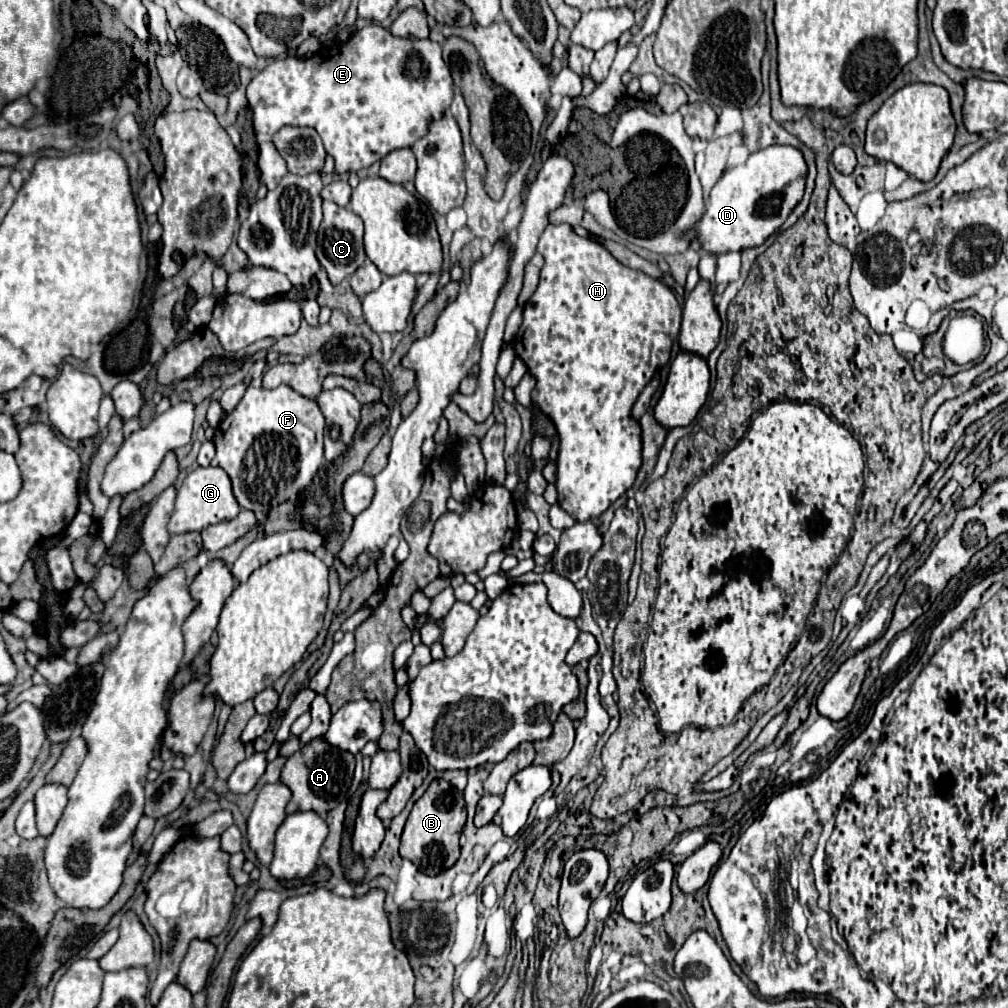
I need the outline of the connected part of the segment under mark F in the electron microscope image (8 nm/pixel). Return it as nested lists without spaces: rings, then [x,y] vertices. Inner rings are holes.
[[[285,384],[273,390],[249,386],[235,410],[215,430],[217,454],[211,466],[227,472],[241,508],[265,516],[279,504],[295,502],[326,465],[324,429],[325,416],[317,400],[301,396]]]

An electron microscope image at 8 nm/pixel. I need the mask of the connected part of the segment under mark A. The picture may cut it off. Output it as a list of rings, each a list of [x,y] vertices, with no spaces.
[[[315,738],[303,744],[301,750],[297,750],[293,756],[287,758],[281,772],[281,782],[289,786],[293,792],[293,798],[287,804],[287,814],[313,810],[319,816],[325,816],[347,796],[347,790],[353,780],[353,770],[355,770],[355,756],[351,752],[333,748],[331,744],[325,744],[323,738]]]

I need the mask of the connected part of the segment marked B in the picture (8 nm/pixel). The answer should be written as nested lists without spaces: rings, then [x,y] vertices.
[[[433,780],[427,792],[415,802],[407,818],[399,854],[411,860],[427,876],[437,876],[445,872],[459,858],[459,836],[465,826],[465,820],[467,820],[467,810],[463,794],[451,788],[445,780]]]

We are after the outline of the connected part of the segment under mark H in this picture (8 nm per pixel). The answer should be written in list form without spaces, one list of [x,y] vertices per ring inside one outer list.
[[[569,224],[547,226],[537,252],[543,254],[545,266],[539,286],[523,310],[523,330],[517,332],[519,358],[537,380],[531,400],[555,424],[561,440],[555,482],[559,506],[577,522],[595,520],[635,482],[641,466],[641,440],[639,426],[629,412],[657,370],[669,362],[673,342],[679,336],[681,306],[661,278],[627,268],[603,244],[573,234]]]

